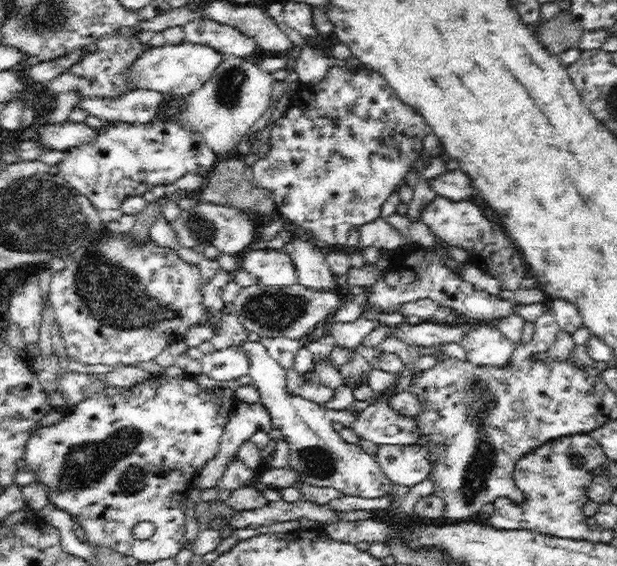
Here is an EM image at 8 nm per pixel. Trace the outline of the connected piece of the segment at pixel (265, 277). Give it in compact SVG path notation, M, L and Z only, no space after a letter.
M252 247L244 255L242 270L256 278L258 285L292 287L299 284L297 265L285 248Z

